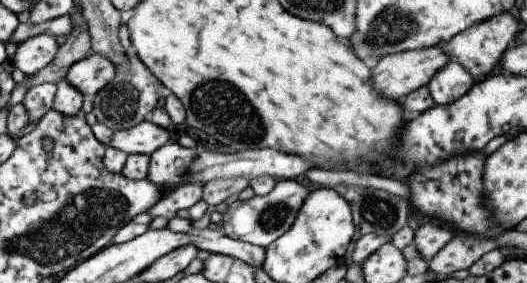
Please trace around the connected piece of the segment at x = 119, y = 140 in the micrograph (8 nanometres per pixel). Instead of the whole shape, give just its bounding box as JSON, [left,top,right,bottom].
[110,120,169,154]

